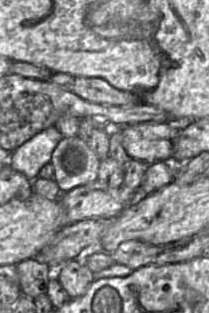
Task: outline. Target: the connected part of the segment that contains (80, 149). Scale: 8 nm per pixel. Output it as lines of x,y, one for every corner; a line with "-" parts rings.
64,137
52,153
55,181
62,193
95,182
101,160
80,137

